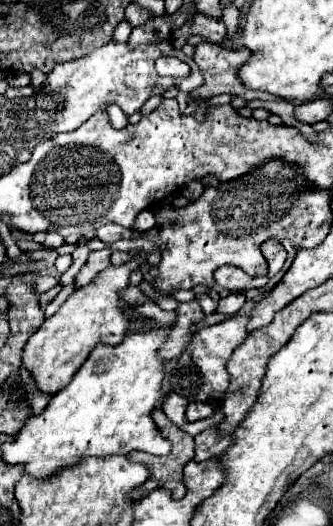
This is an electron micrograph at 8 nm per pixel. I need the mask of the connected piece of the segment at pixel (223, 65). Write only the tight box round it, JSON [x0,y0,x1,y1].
[189,43,277,101]

